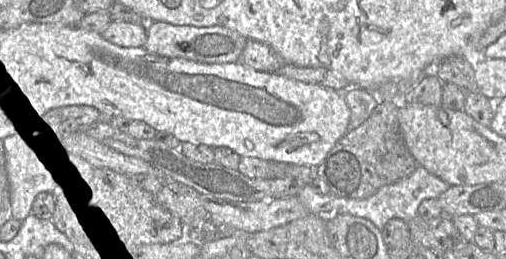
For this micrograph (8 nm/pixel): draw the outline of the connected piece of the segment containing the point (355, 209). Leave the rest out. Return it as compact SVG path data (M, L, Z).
M418 165L409 177L379 188L373 196L367 199L339 198L339 213L368 219L382 231L390 219L398 218L408 223L418 215L418 207L423 200L436 199L450 187L447 182L428 172L422 165Z

